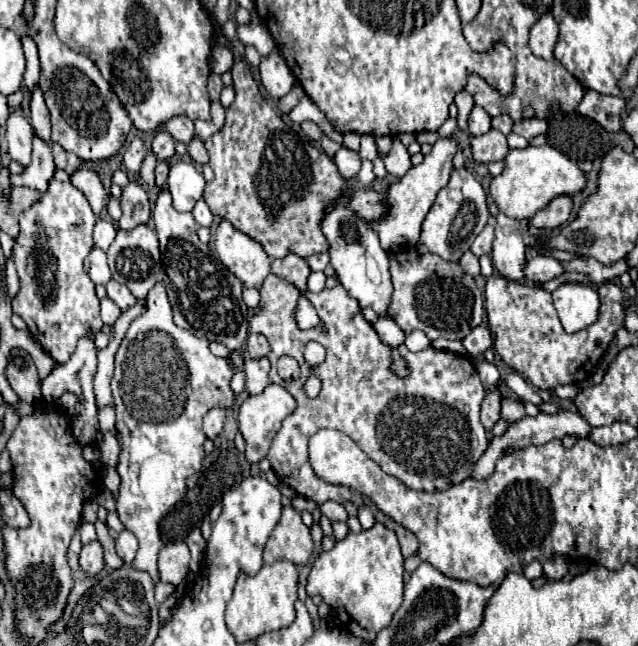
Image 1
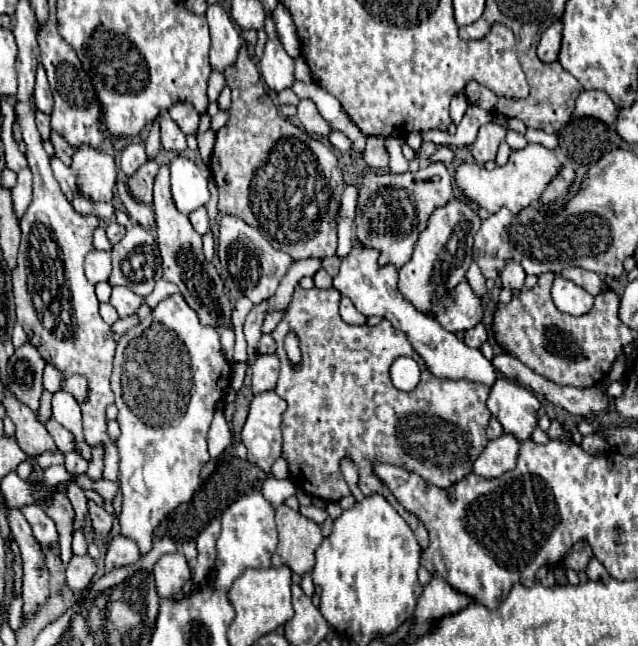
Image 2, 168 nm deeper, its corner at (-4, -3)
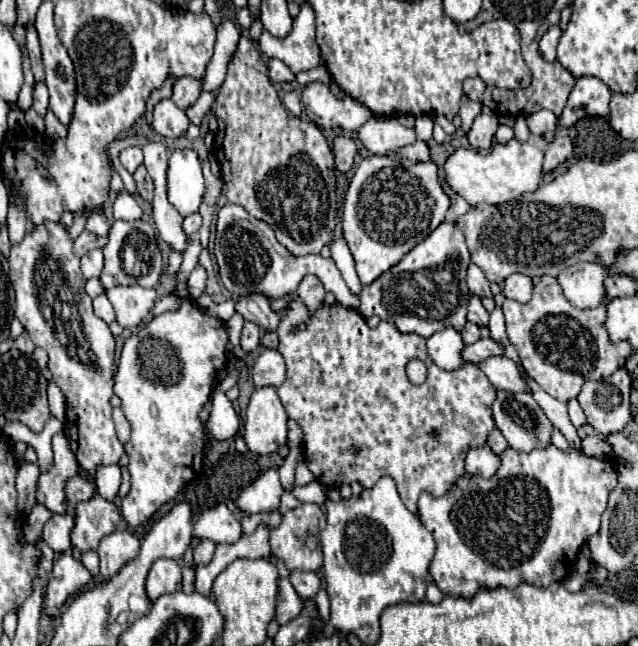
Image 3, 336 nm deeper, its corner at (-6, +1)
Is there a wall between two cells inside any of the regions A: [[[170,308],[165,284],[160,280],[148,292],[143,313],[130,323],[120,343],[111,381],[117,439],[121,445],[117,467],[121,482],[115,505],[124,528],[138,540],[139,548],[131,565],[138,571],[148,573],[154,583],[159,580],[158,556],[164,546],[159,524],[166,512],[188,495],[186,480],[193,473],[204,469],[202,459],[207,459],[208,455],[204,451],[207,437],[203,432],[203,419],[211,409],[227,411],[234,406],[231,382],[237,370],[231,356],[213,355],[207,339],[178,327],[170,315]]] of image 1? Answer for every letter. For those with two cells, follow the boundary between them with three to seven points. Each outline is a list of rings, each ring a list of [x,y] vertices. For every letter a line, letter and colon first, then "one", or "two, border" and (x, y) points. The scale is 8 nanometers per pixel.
A: one

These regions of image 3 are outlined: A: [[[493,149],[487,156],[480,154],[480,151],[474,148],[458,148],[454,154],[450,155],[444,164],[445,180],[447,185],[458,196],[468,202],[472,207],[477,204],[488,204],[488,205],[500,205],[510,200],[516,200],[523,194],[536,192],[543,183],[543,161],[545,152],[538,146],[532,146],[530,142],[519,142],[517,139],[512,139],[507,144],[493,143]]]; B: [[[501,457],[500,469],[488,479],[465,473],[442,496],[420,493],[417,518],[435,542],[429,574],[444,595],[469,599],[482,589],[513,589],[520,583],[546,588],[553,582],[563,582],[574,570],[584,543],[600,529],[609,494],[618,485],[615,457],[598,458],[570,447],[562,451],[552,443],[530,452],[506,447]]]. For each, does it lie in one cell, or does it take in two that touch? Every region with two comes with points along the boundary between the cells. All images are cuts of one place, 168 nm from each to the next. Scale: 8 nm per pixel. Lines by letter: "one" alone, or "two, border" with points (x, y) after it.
A: one
B: one

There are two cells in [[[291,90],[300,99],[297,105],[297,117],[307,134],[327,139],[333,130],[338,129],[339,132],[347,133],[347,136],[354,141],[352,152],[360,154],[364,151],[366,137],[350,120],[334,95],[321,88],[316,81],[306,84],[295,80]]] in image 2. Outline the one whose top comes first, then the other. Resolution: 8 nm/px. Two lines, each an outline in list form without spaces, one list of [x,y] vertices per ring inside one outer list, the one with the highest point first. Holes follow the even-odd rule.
[[[295,80],[292,84],[291,90],[298,96],[299,99],[309,99],[316,104],[319,112],[324,119],[331,122],[333,129],[338,129],[339,132],[347,133],[351,137],[353,143],[352,152],[360,154],[364,151],[366,137],[360,132],[358,126],[350,120],[350,117],[340,104],[340,101],[330,94],[324,88],[321,88],[316,81],[306,84]]]
[[[300,99],[297,105],[297,117],[310,136],[327,139],[334,130],[331,122],[324,119],[316,104],[309,99]]]

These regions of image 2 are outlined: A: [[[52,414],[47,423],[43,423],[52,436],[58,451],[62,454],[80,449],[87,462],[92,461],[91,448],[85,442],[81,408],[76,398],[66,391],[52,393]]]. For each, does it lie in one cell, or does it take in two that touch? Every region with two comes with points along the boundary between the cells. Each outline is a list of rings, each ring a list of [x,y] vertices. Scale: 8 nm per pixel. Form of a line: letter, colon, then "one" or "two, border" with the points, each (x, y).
A: two, border (51, 418), (56, 419), (73, 435), (78, 447)

